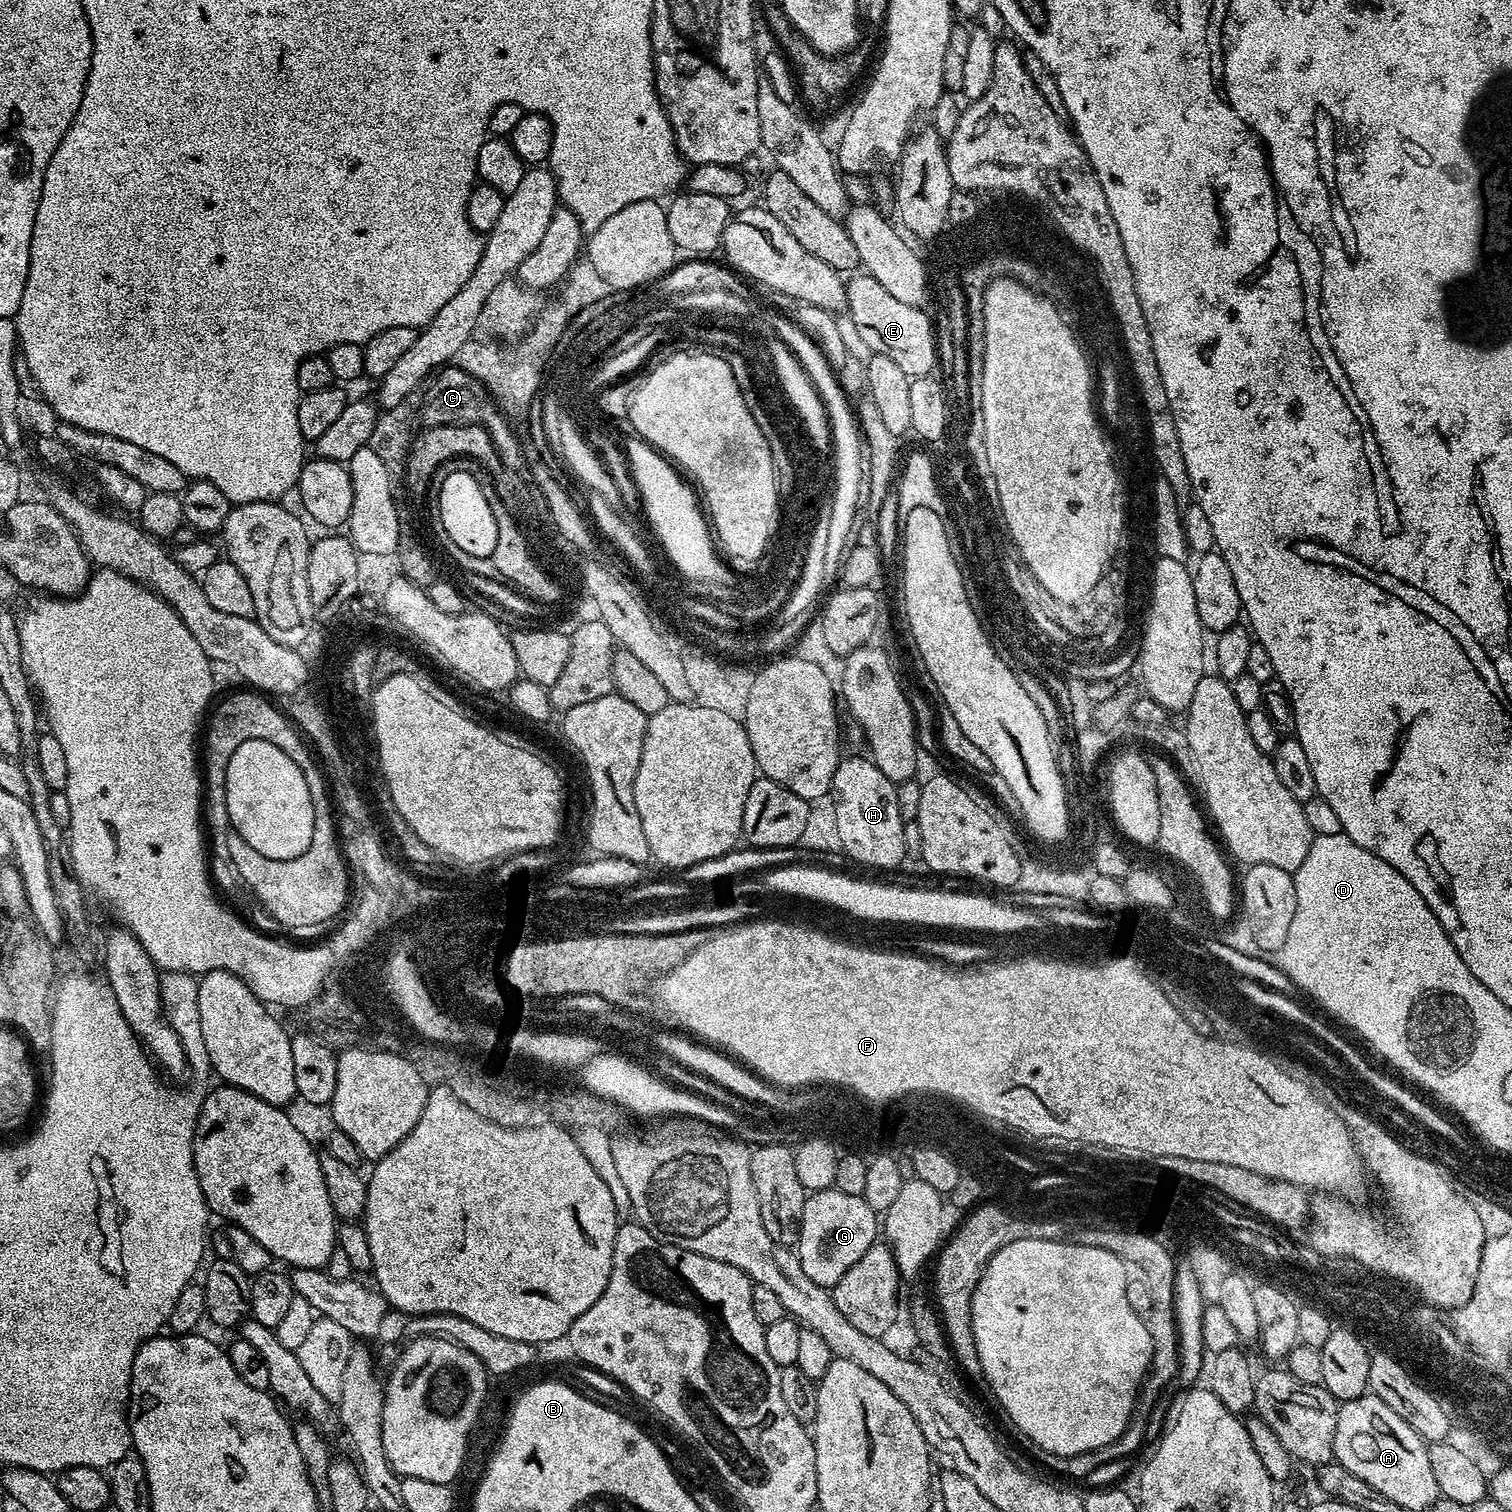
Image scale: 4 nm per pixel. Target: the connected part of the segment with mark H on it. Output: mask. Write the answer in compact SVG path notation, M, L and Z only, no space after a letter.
M845 757L835 770L830 793L834 804L834 830L844 855L883 871L905 863L904 820L898 811L896 785L871 759L864 758Z

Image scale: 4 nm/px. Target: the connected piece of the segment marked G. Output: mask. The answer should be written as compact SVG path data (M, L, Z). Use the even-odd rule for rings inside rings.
M827 1188L821 1192L813 1192L805 1199L802 1218L800 1219L800 1237L797 1238L794 1251L802 1262L802 1270L806 1270L806 1278L810 1282L818 1282L818 1286L831 1290L866 1254L866 1250L878 1240L878 1214L865 1202L863 1196L842 1194L835 1188Z

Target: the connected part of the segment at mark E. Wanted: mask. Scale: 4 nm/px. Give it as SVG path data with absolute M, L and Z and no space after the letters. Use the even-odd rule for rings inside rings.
M856 274L847 281L846 316L858 330L858 338L862 338L865 349L887 356L910 378L929 375L936 364L936 356L938 364L938 336L932 333L932 320L924 311L923 307L898 302L898 298L893 298L870 275Z

